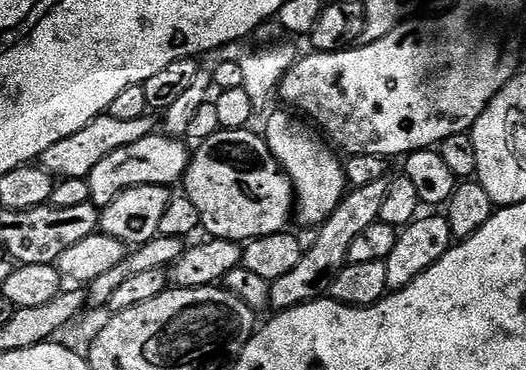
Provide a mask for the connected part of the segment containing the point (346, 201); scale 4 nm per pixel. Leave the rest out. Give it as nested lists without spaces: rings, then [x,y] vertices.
[[[387,177],[377,179],[377,183],[368,183],[365,187],[351,189],[341,199],[341,203],[329,215],[329,219],[323,222],[319,229],[317,247],[303,254],[301,263],[289,271],[289,275],[281,275],[281,279],[271,282],[271,309],[282,311],[292,309],[298,305],[304,305],[310,301],[320,300],[330,290],[333,279],[341,272],[347,264],[347,252],[353,244],[353,239],[365,231],[374,221],[379,220],[381,215],[381,203],[389,192],[391,181]]]

